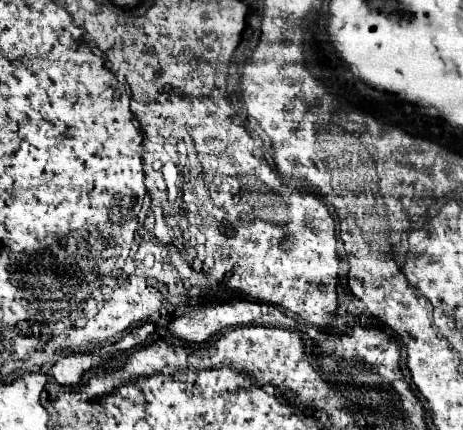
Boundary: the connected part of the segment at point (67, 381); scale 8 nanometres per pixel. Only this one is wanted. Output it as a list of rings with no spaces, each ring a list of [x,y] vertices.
[[[69,355],[59,359],[53,367],[51,373],[55,377],[55,381],[63,387],[73,387],[81,381],[85,371],[91,371],[93,367],[89,367],[89,355]]]

